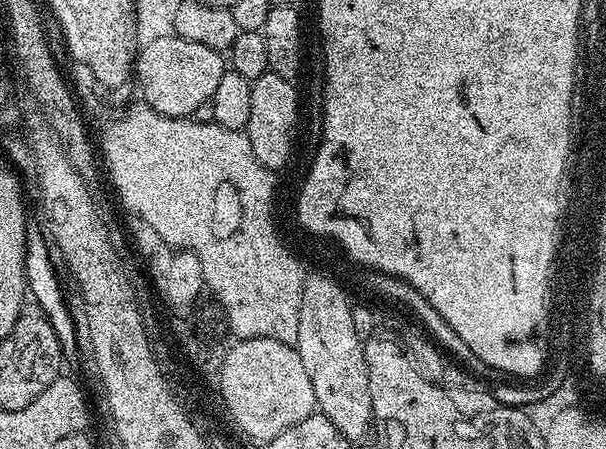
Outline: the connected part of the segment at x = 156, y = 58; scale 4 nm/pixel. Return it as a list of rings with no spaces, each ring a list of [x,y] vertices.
[[[168,34],[140,47],[135,63],[135,82],[141,85],[144,105],[168,118],[187,118],[197,114],[199,104],[212,99],[226,69],[222,51]]]

